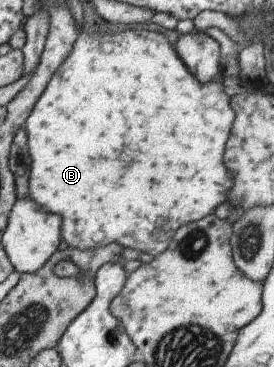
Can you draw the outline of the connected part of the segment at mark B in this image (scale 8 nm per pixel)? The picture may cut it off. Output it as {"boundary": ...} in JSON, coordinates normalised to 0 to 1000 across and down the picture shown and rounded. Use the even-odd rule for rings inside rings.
{"boundary":[[[449,79],[427,90],[354,95],[347,90],[321,101],[318,93],[296,93],[277,101],[255,142],[186,202],[91,322],[84,343],[109,428],[102,537],[168,578],[219,586],[219,646],[252,673],[314,681],[420,657],[445,676],[471,673],[566,700],[602,684],[646,621],[777,583],[785,564],[825,548],[854,477],[821,455],[814,401],[854,327],[854,302],[836,286],[839,264],[821,256],[807,215],[719,226],[595,93],[529,79]]]}

